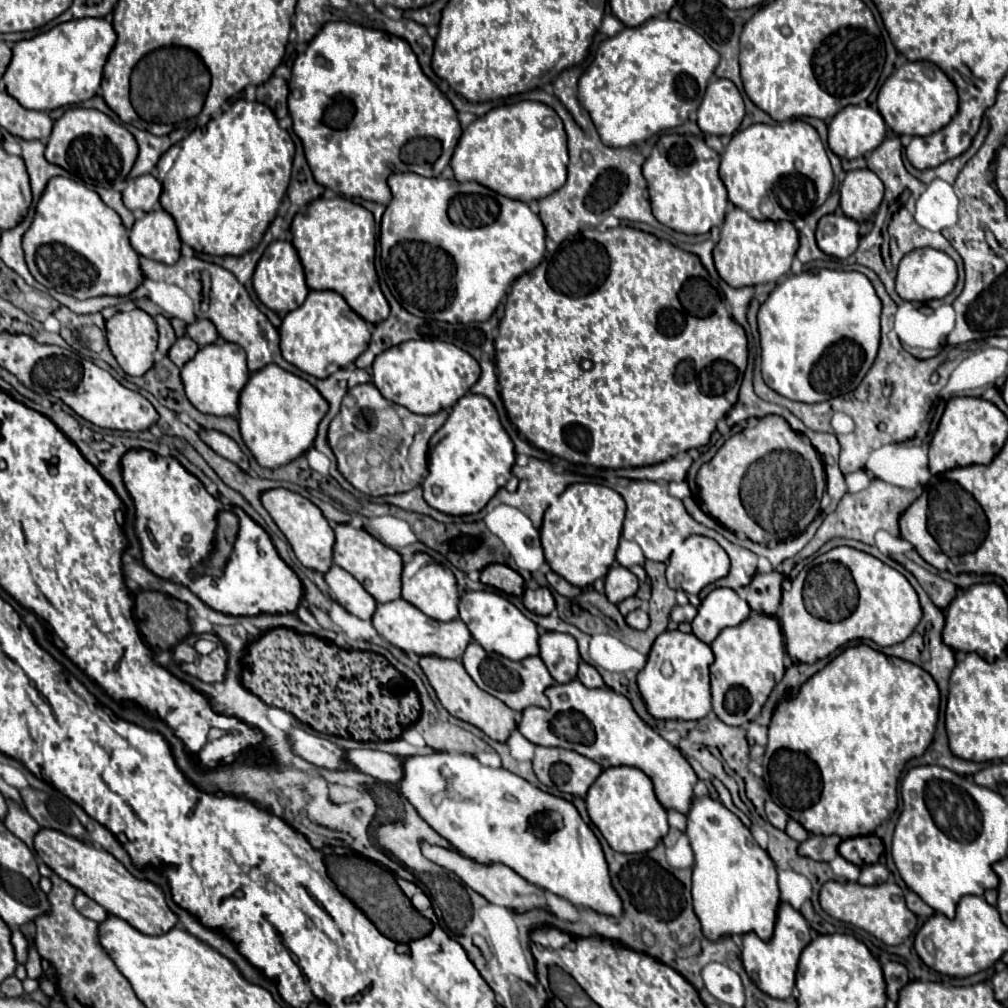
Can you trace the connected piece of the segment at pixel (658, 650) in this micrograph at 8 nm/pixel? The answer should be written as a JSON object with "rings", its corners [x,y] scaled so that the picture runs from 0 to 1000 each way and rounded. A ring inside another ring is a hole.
{"rings":[[[660,626],[656,628],[644,650],[642,650],[642,660],[634,666],[632,670],[632,680],[634,688],[640,695],[642,707],[648,709],[650,713],[697,713],[705,705],[705,686],[703,686],[703,660],[707,658],[707,646],[701,638],[695,638],[688,628],[680,630],[676,626]]]}

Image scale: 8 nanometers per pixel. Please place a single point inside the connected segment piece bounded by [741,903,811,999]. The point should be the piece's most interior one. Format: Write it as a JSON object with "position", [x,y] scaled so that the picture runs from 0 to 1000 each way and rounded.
{"position":[766,958]}

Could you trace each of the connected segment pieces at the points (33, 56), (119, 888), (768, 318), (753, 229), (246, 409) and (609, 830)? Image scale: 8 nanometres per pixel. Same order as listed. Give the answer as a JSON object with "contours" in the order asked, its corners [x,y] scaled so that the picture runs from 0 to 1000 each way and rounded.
{"contours":[[[[76,19],[47,33],[15,43],[13,59],[3,74],[7,92],[25,108],[53,110],[90,98],[100,82],[102,64],[114,45],[112,25],[104,19]]],[[[41,820],[35,826],[33,842],[53,866],[63,870],[74,882],[82,884],[92,894],[96,894],[106,906],[112,906],[118,912],[124,912],[136,924],[146,928],[160,928],[160,924],[168,924],[168,920],[176,918],[176,908],[166,900],[162,892],[162,884],[150,874],[134,872],[128,864],[124,864],[122,856],[118,856],[104,842],[92,840],[70,828],[64,828],[55,822],[45,822],[45,820]]],[[[816,267],[813,271],[795,271],[781,275],[765,289],[751,313],[757,356],[755,368],[759,380],[773,392],[797,400],[813,400],[846,388],[870,354],[872,313],[874,299],[870,297],[870,291],[862,277],[858,277],[858,273],[850,269]]],[[[725,207],[715,225],[715,237],[707,247],[709,265],[717,279],[725,285],[741,285],[753,281],[767,281],[785,269],[785,259],[793,245],[793,233],[787,221],[751,219],[735,207]]],[[[267,362],[251,370],[239,388],[237,424],[241,438],[255,459],[259,463],[275,465],[303,451],[311,443],[314,424],[324,408],[326,400],[309,380],[291,370],[285,370],[275,362]]],[[[604,761],[584,781],[582,807],[588,818],[602,832],[606,842],[614,846],[642,846],[646,844],[664,824],[662,805],[650,791],[646,773],[630,761]]]]}

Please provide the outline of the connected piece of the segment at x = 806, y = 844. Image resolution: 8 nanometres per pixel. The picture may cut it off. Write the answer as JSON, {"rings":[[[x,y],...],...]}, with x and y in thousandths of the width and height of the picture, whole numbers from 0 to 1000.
{"rings":[[[803,828],[799,834],[793,836],[791,846],[797,850],[803,850],[807,854],[826,854],[830,850],[830,840],[834,836],[834,830],[830,828]]]}

